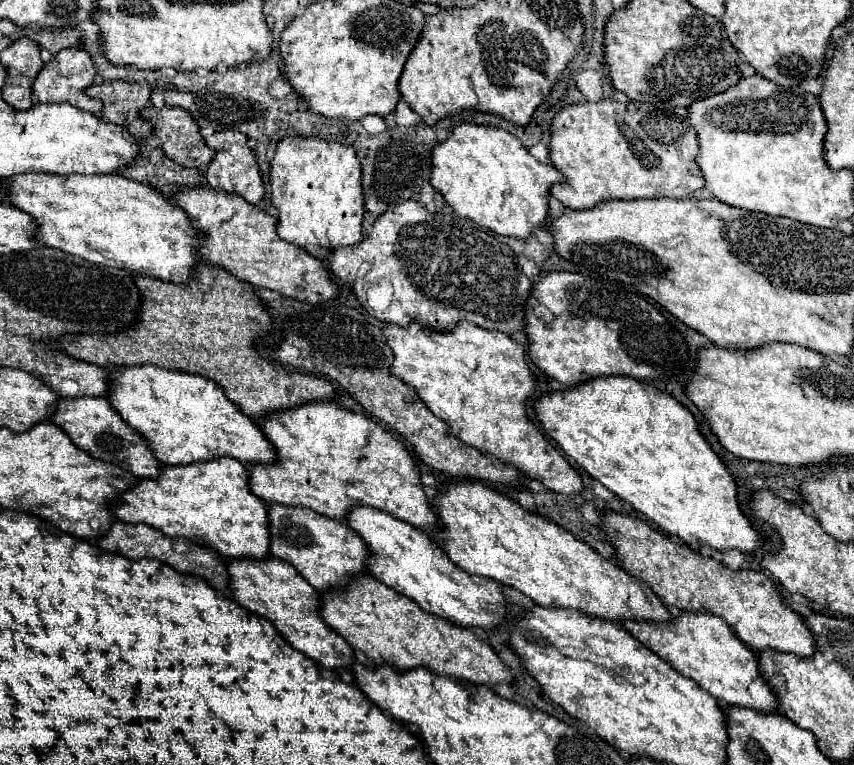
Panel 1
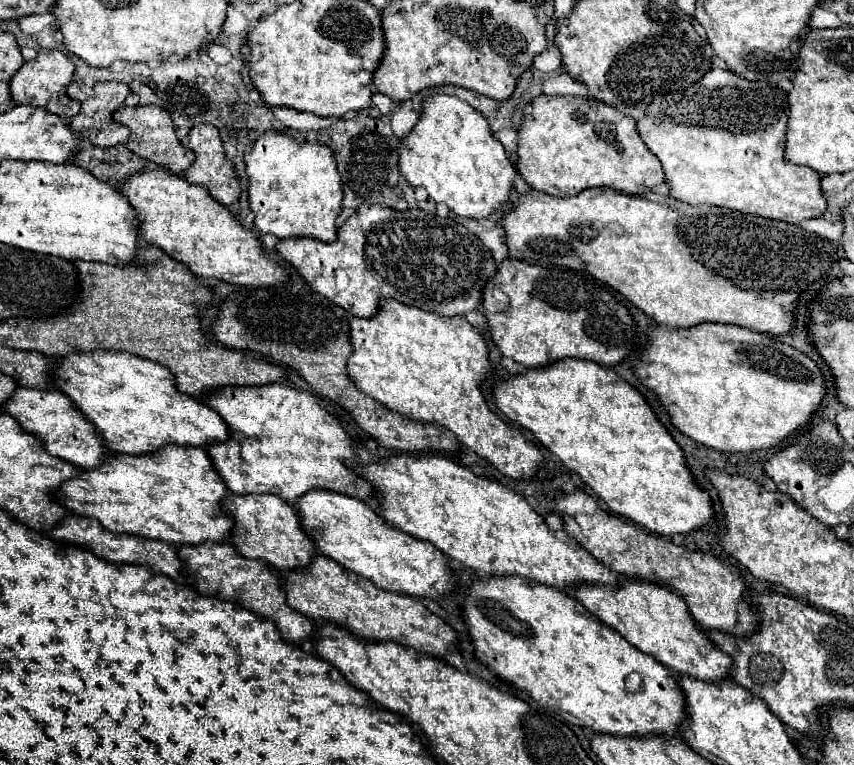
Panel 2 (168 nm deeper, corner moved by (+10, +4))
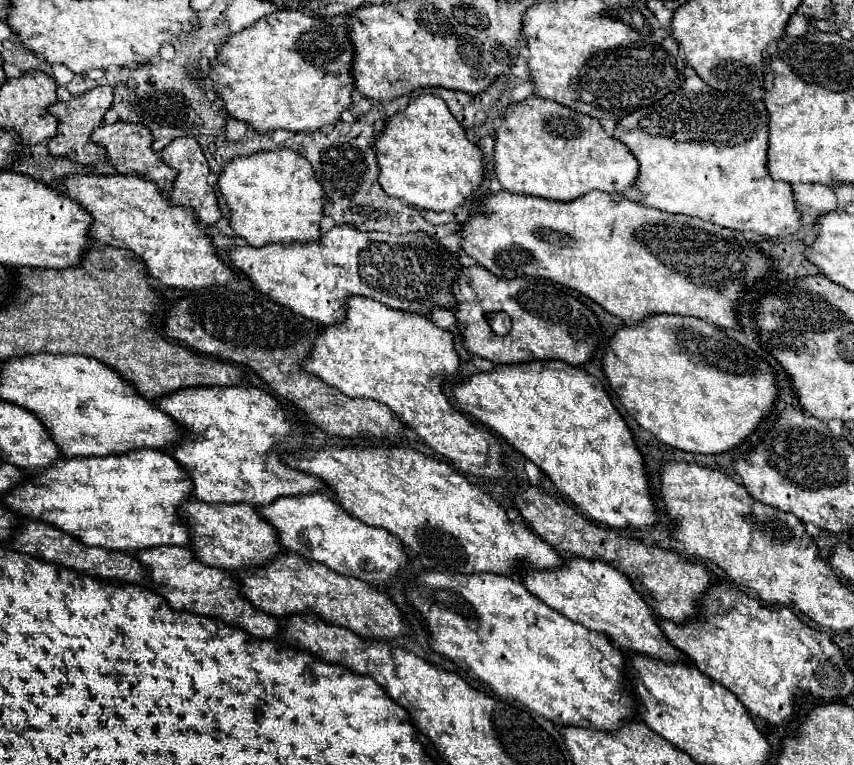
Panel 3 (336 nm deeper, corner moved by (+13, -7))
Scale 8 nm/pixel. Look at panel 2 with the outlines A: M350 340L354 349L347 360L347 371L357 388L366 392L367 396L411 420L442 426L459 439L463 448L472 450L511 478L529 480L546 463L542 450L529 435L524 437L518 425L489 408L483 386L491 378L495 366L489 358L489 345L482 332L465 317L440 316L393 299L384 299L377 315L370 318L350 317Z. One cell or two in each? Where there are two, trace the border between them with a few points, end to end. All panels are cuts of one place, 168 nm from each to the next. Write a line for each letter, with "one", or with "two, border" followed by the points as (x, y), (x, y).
A: one

